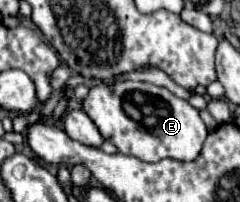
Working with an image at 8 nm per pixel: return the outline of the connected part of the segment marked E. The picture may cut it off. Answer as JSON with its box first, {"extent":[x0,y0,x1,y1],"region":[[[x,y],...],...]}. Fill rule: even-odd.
{"extent":[82,82,208,162],"region":[[[100,82],[90,88],[88,96],[82,100],[82,110],[118,152],[136,156],[144,162],[158,162],[162,158],[194,160],[208,136],[200,112],[194,106],[150,82]]]}

